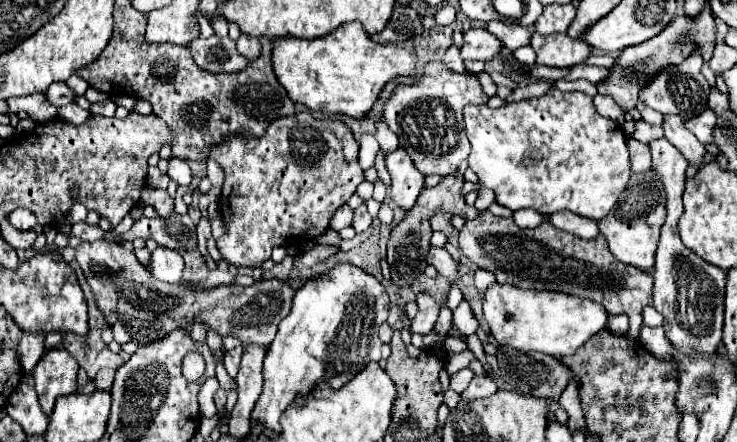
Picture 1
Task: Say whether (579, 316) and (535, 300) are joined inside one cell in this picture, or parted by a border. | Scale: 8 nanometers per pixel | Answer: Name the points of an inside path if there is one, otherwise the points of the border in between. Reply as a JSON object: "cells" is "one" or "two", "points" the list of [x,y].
{"cells":"one","points":[[557,313]]}

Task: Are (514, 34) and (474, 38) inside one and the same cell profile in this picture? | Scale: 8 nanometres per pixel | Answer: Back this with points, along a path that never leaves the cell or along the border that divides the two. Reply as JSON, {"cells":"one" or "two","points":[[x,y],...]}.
{"cells":"two","points":[[485,25],[487,31],[489,31],[489,33],[492,33],[495,37],[497,37],[499,41],[501,41],[502,48],[504,51]]}

